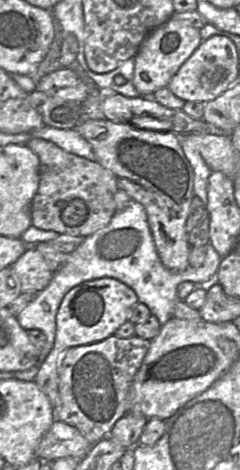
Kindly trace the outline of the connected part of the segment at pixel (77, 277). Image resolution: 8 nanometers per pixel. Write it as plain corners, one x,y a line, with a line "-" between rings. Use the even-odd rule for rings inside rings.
130,200
122,210
115,213
108,226
85,238
73,252
67,255
66,263
54,273
49,285
38,293
16,318
25,331
37,329
45,334
46,345
40,354
40,364
42,364
54,346
56,316
60,304
73,287
104,277
117,279
135,291
138,301
149,308
162,326
173,318
178,301
179,284
185,281
194,283
196,287
200,284
209,284
215,279
221,260
222,257
213,246
208,244
202,266
198,268
189,266
181,273
168,270
157,253
145,208
142,204

